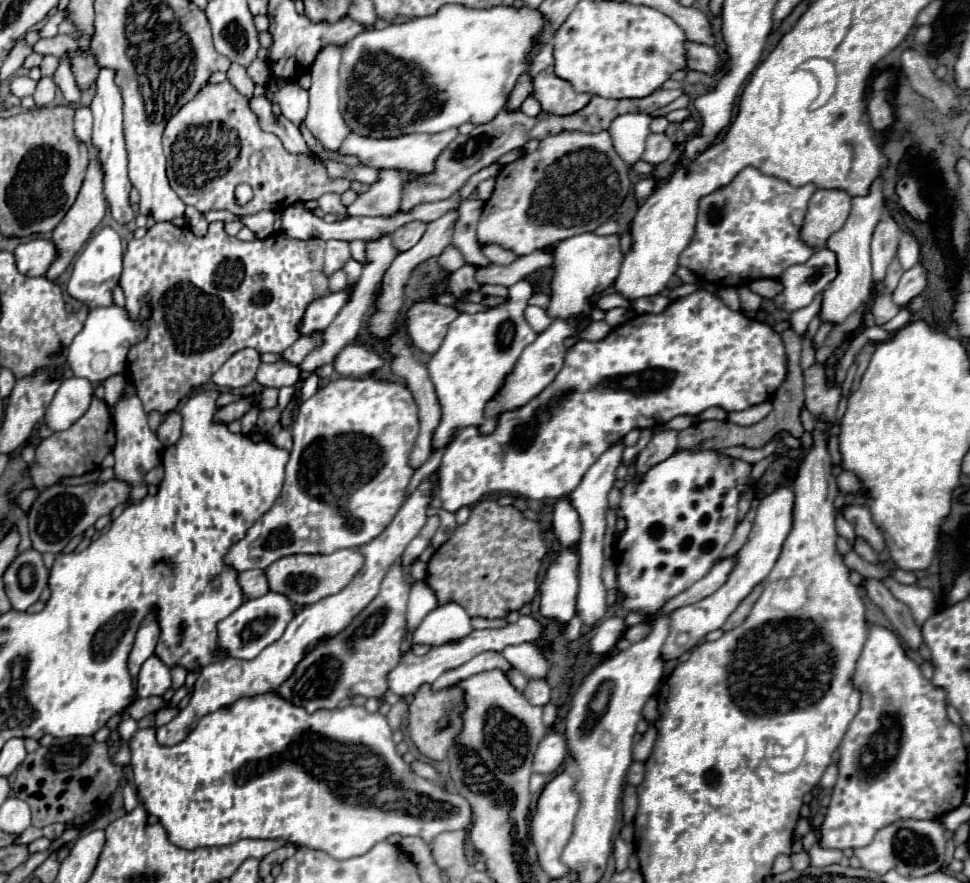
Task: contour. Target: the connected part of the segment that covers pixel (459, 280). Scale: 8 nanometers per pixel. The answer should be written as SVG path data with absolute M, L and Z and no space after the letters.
M469 264L461 266L459 270L455 270L455 272L451 274L451 278L449 278L447 292L455 294L455 296L459 296L459 298L465 298L465 296L463 296L465 292L475 292L475 290L479 288L479 284L475 282L473 274L475 274L475 268L469 266Z

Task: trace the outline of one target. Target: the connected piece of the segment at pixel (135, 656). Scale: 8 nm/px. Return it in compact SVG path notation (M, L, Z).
M149 612L137 630L135 644L133 644L133 650L129 656L129 672L131 672L133 680L137 680L137 672L139 672L141 664L155 652L159 634L161 634L161 628L157 624L157 614Z

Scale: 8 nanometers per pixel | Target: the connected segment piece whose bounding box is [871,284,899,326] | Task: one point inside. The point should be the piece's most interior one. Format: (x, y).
(883, 308)

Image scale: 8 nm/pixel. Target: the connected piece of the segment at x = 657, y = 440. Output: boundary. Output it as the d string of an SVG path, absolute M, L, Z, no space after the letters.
M673 430L657 432L637 456L637 474L647 472L649 468L653 468L653 464L659 464L661 460L667 460L675 450L677 450L677 432Z

